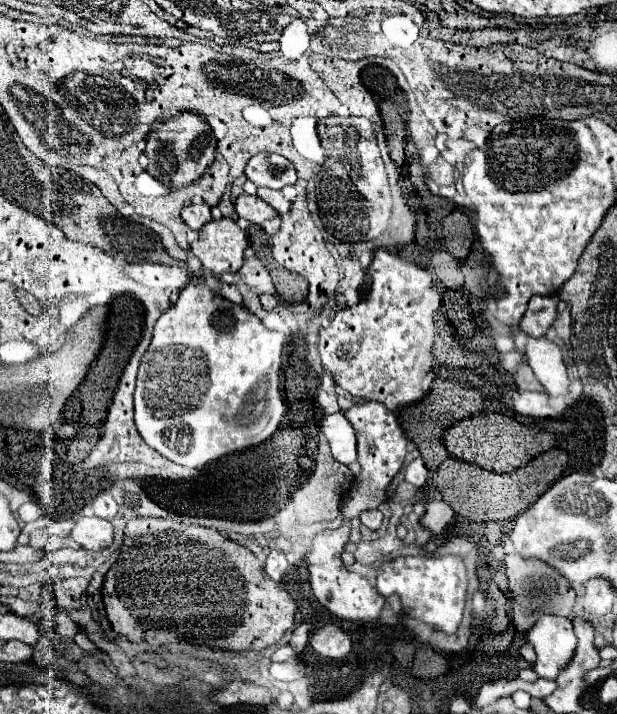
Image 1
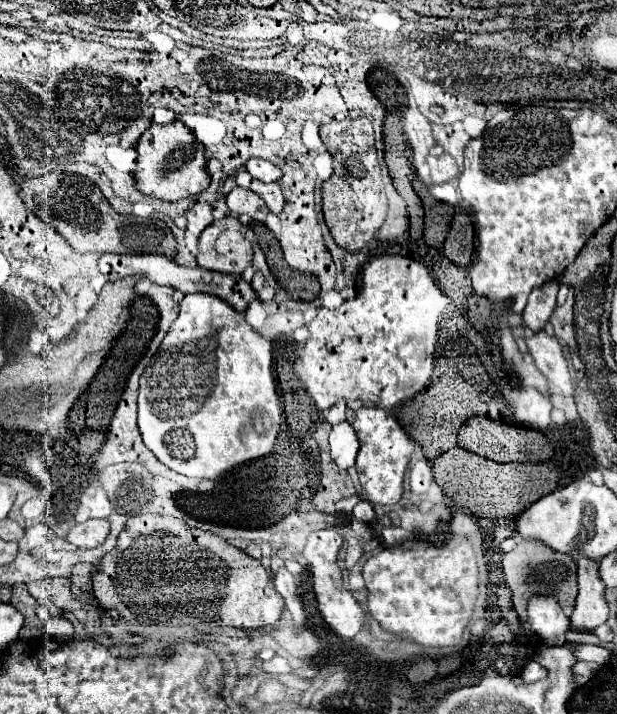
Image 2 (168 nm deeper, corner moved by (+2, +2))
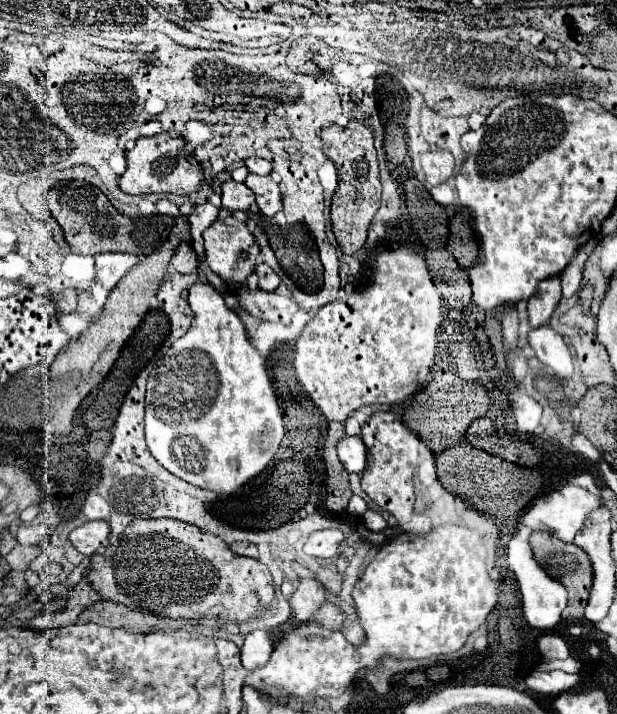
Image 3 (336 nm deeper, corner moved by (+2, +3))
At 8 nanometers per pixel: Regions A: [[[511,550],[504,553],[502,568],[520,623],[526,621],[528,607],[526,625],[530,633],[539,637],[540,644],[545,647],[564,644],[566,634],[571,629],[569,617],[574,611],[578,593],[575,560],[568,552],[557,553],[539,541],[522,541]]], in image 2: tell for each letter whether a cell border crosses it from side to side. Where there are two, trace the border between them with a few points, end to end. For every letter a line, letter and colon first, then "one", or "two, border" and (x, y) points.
A: two, border (528, 606), (527, 602), (533, 596), (549, 595), (557, 600), (559, 607), (568, 617)

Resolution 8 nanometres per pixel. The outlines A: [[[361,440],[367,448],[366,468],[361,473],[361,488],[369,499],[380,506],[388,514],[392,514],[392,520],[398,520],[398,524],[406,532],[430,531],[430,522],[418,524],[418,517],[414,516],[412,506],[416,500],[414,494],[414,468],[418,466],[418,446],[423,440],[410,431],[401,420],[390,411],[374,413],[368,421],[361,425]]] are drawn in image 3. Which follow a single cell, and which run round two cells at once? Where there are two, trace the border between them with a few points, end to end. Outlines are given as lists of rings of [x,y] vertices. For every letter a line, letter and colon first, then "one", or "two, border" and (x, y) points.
A: one

